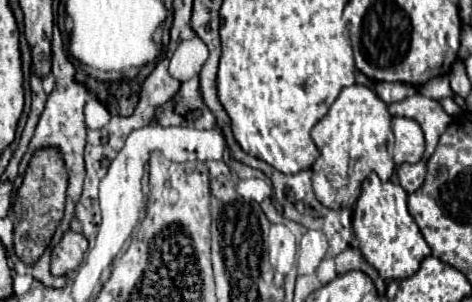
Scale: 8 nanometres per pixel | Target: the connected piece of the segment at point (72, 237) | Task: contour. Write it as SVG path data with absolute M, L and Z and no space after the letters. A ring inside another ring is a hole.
M68 230L60 240L60 244L52 250L50 272L54 276L66 276L68 272L74 272L84 260L86 250L88 250L88 240L82 234Z

